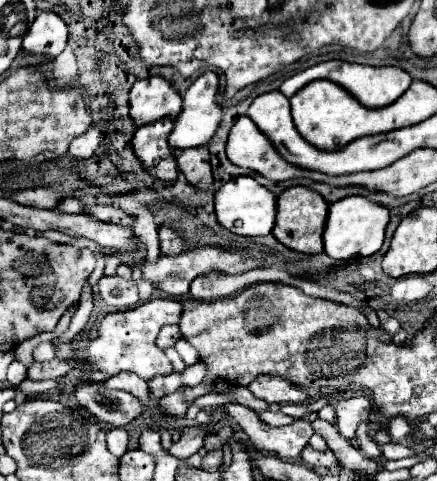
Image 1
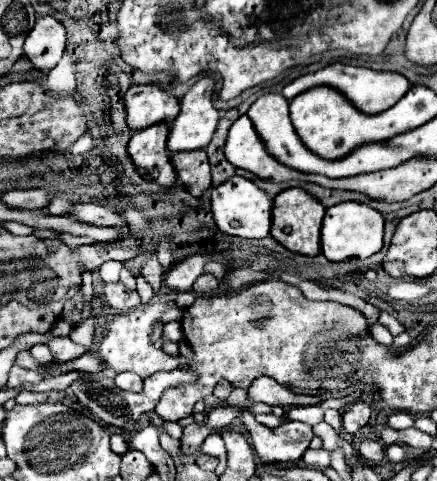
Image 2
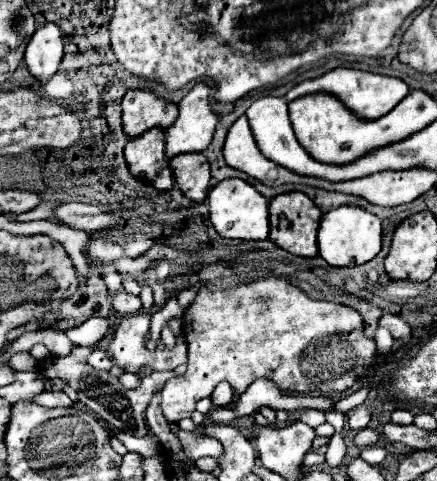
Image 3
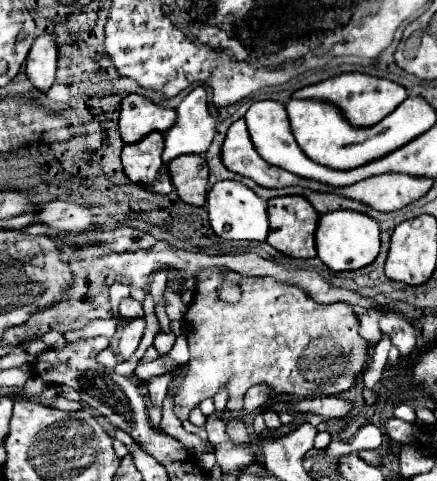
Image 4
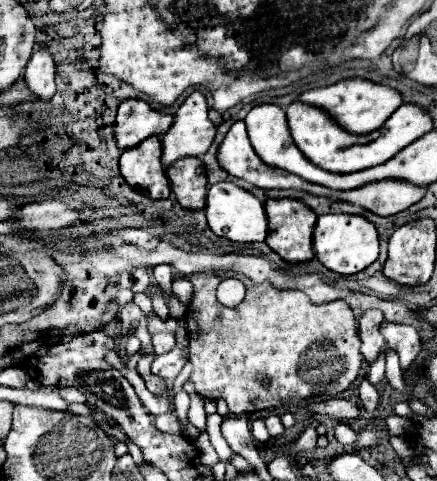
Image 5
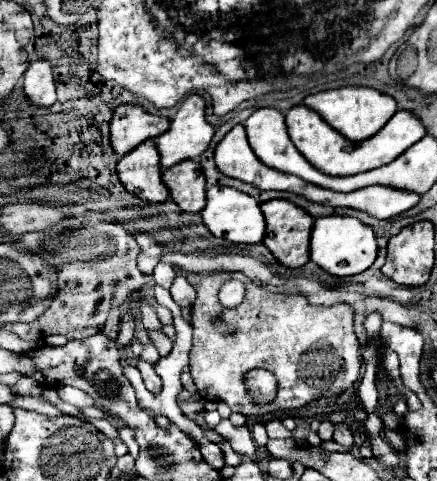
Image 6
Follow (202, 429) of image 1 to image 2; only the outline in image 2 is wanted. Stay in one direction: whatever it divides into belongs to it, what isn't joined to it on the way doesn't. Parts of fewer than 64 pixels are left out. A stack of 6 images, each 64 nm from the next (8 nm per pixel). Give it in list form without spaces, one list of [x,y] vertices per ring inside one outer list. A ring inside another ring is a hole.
[[[190,424],[184,428],[184,434],[182,434],[182,446],[180,446],[180,452],[184,456],[192,456],[192,454],[200,454],[200,446],[204,442],[204,438],[212,432],[210,426],[206,424]]]

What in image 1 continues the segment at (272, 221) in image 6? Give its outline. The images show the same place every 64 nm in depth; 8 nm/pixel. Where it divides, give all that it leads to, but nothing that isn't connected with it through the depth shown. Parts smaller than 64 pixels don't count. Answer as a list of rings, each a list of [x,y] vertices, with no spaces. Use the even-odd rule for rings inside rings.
[[[292,186],[286,188],[278,196],[278,216],[272,234],[288,248],[304,254],[320,254],[322,252],[322,232],[326,226],[328,202],[308,186]]]

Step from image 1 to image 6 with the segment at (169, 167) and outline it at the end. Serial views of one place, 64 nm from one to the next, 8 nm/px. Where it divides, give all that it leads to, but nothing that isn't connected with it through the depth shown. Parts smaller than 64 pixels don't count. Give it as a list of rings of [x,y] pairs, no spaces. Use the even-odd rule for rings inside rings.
[[[150,138],[138,148],[122,156],[116,166],[118,178],[128,192],[134,192],[144,202],[166,202],[170,192],[162,182],[160,154],[156,142]]]

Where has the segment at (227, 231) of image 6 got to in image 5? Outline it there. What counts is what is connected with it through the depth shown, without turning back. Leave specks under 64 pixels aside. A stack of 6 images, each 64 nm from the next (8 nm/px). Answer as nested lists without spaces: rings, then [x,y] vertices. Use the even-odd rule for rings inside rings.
[[[218,182],[210,186],[204,210],[206,210],[208,226],[216,236],[222,236],[234,242],[264,242],[266,240],[268,218],[264,212],[264,204],[254,194],[250,194],[248,190],[232,182]]]

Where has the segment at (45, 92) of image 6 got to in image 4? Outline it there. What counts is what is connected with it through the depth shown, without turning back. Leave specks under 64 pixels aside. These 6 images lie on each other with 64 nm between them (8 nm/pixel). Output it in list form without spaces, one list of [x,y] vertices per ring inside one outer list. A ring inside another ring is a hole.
[[[46,32],[34,40],[26,58],[26,74],[38,90],[46,92],[54,84],[56,62],[58,62],[56,34]]]

